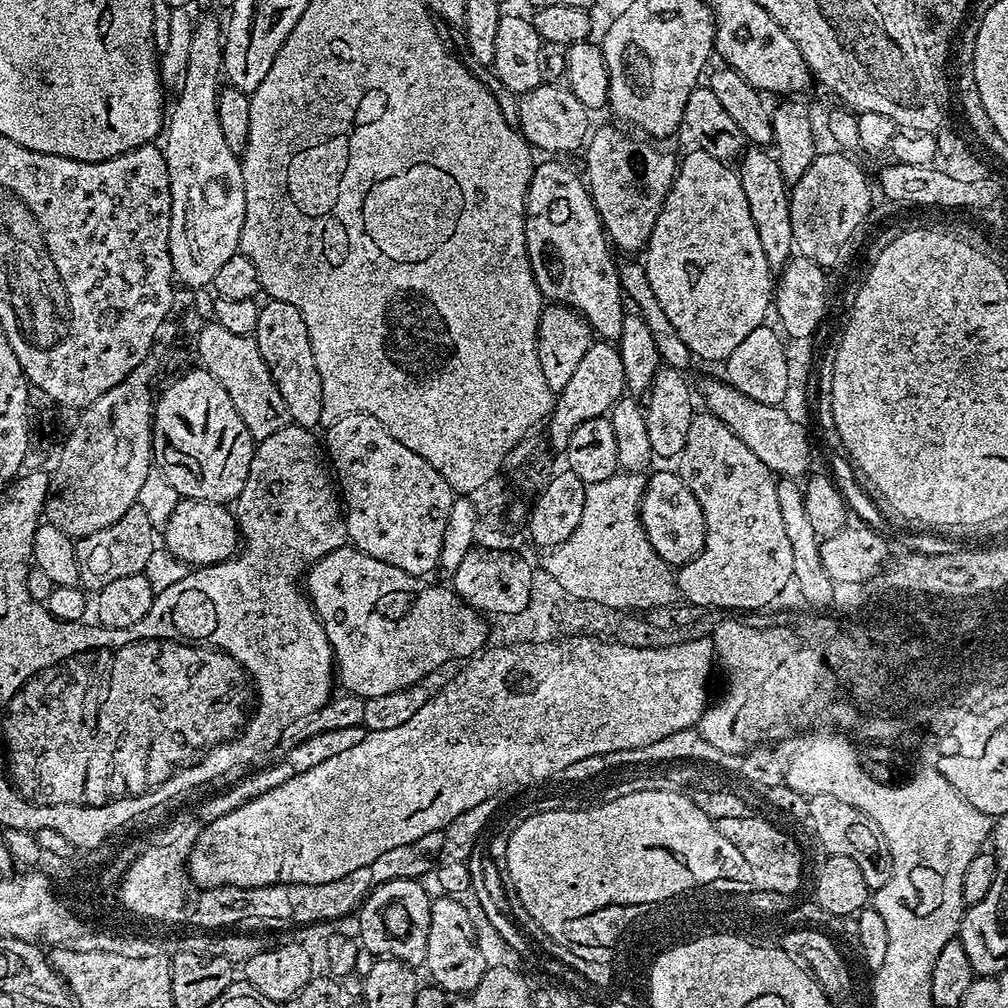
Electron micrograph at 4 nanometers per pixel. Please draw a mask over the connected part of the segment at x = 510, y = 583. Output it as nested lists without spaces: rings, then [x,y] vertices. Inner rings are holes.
[[[476,547],[480,548],[466,550],[453,567],[450,581],[455,592],[467,603],[467,607],[489,615],[519,611],[534,583],[527,568],[513,551],[508,552],[506,548]]]

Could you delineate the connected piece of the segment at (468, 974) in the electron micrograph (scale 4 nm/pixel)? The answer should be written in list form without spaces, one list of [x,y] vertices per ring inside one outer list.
[[[440,894],[440,897],[432,900],[424,964],[432,975],[431,983],[435,987],[443,988],[448,994],[465,994],[478,986],[484,972],[490,967],[490,960],[480,953],[480,948],[468,929],[472,924],[472,916],[468,913],[467,906],[456,898],[452,894]]]

